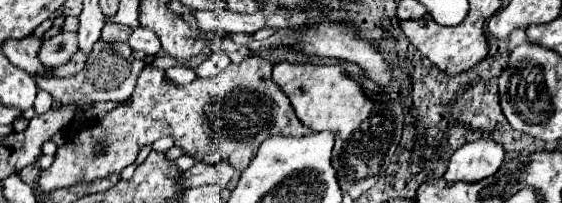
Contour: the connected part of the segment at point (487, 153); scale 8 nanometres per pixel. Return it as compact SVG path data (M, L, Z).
M479 139L473 143L465 143L459 147L447 165L443 175L445 181L469 181L477 183L489 175L493 175L505 159L505 151L493 139Z

